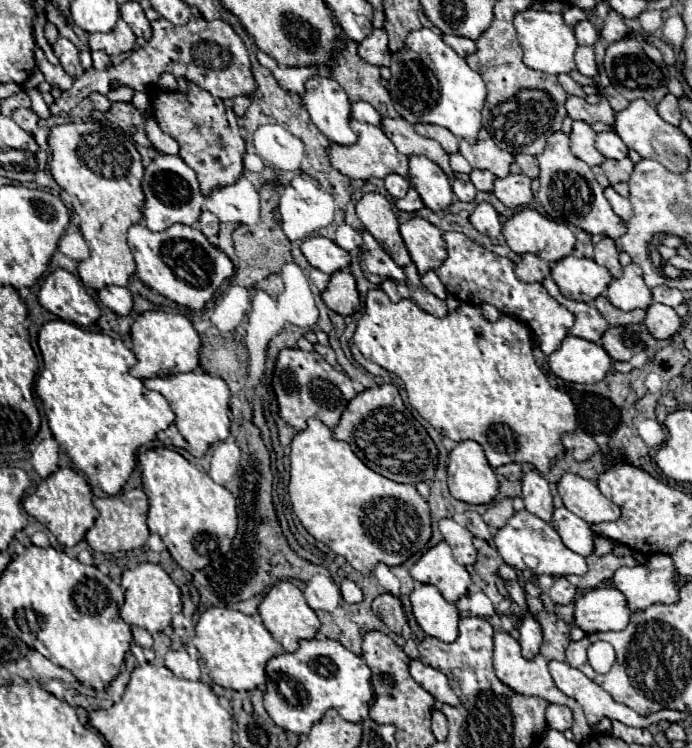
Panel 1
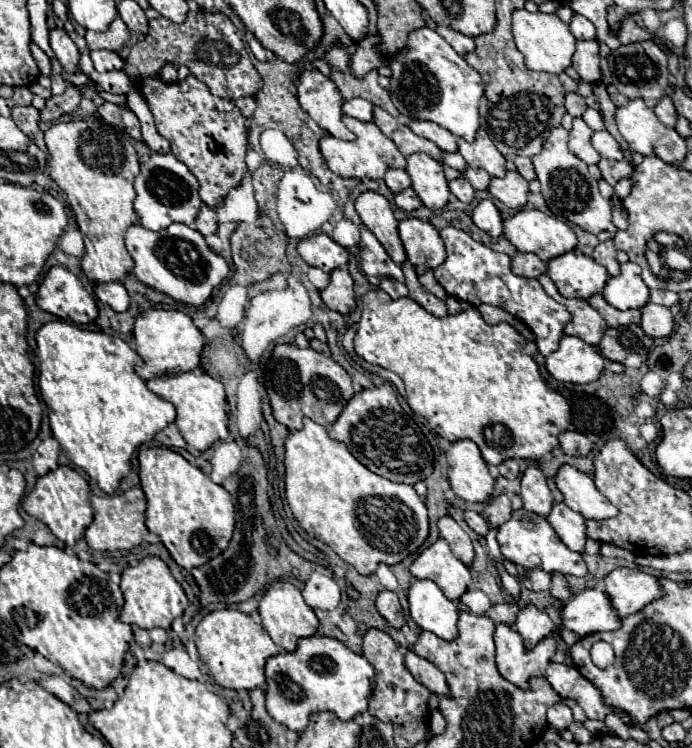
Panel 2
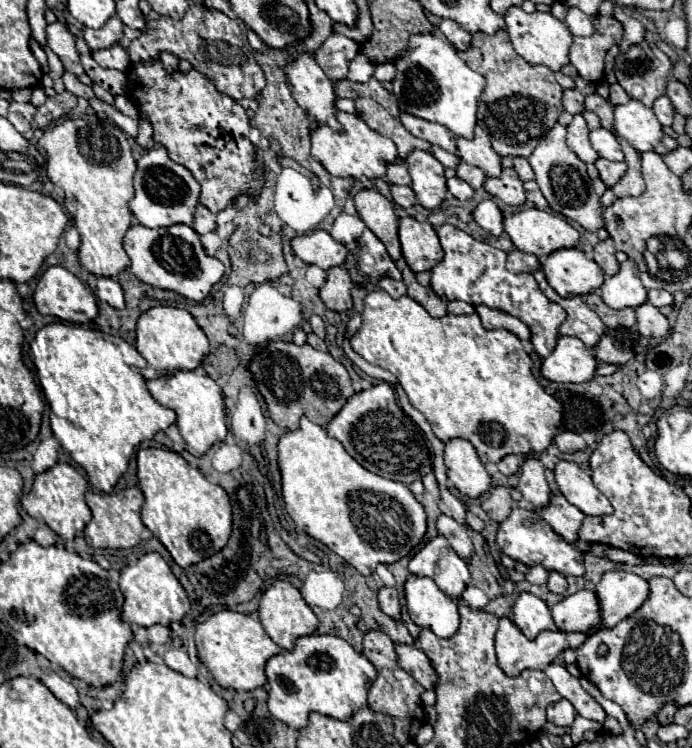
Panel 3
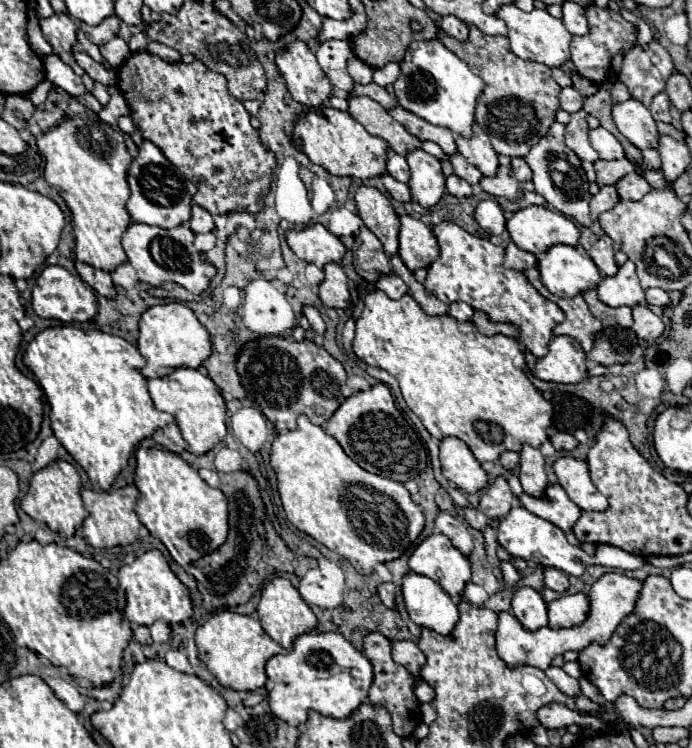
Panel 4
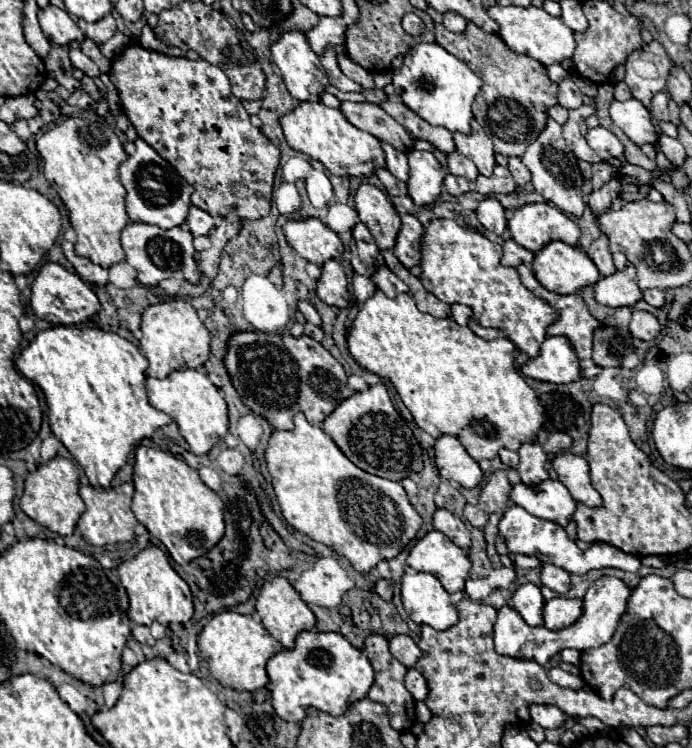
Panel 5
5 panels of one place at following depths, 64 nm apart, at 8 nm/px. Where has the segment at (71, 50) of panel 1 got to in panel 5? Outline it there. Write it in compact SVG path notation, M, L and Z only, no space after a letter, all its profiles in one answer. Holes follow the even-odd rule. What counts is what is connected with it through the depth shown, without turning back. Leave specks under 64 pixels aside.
M52 4L38 8L38 22L42 26L42 32L58 44L68 44L72 40L84 38L84 34L78 30L76 22L68 16L66 10L60 10Z

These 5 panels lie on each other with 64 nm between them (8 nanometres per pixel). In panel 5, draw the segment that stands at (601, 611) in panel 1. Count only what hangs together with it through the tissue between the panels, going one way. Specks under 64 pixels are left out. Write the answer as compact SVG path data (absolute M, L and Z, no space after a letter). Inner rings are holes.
M552 598L544 604L542 616L548 630L562 630L572 626L582 614L582 600L576 598Z

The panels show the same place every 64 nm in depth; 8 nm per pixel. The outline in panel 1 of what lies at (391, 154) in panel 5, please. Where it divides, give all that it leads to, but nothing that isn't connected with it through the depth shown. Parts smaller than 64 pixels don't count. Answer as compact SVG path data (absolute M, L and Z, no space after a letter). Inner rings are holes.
M388 174L388 176L384 178L384 186L386 186L386 190L388 190L394 198L402 198L402 196L408 192L410 182L408 182L408 178L404 178L404 176L400 176L400 174Z

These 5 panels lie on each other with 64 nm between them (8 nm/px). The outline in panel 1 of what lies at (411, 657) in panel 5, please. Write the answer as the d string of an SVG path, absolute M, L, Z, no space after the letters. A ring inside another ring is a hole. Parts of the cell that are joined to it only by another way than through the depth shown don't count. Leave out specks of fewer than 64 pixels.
M410 660L410 674L412 678L424 688L428 690L436 700L444 702L444 704L452 704L452 706L460 706L460 698L452 692L450 684L448 684L448 678L432 668L432 666L426 666L422 664L420 660Z

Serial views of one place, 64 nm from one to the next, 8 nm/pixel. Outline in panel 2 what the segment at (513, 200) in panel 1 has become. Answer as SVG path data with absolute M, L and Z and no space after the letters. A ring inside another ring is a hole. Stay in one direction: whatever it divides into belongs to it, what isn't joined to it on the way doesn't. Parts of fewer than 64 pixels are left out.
M508 170L504 178L490 180L488 192L510 208L522 208L528 198L528 182L516 170Z

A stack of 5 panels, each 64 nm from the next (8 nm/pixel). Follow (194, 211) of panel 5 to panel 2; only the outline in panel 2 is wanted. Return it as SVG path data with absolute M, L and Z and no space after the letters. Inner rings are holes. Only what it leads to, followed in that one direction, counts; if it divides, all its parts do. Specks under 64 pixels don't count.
M202 204L200 212L198 212L198 218L196 218L196 230L202 234L202 236L210 236L214 234L218 228L218 222L216 222L216 212L212 208L208 208L206 204Z

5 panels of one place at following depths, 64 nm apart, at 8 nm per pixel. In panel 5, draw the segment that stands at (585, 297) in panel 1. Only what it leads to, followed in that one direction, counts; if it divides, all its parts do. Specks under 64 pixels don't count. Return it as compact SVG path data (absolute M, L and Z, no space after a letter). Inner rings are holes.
M548 242L538 250L532 260L532 270L536 280L556 294L578 292L600 278L596 264L584 252L564 242Z

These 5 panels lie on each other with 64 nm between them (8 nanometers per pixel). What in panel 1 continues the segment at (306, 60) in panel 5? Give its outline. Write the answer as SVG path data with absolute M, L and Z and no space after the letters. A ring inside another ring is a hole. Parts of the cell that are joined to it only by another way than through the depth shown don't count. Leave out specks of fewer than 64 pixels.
M312 76L306 82L304 108L308 110L316 128L334 144L354 144L356 134L350 130L350 100L342 86L324 76Z

